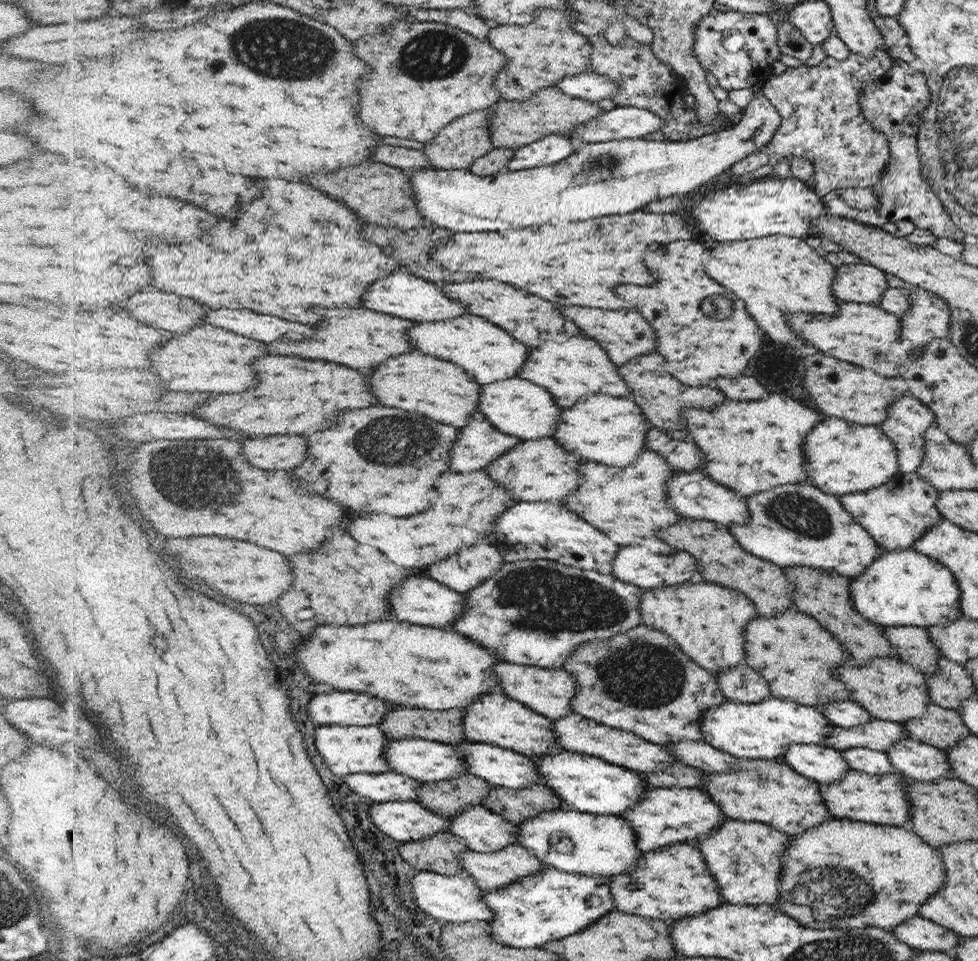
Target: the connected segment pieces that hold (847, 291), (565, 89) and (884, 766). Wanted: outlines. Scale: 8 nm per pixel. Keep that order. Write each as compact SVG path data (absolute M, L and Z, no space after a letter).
M866 262L844 264L836 269L834 293L838 300L876 304L888 287L885 272Z
M594 72L574 74L560 80L554 88L560 89L564 94L581 98L587 101L614 98L618 93L618 84Z
M849 748L842 751L852 770L883 775L894 772L893 762L885 752L869 748Z

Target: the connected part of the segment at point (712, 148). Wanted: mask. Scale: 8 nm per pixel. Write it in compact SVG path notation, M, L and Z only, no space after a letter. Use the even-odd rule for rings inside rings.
M760 87L755 88L753 99L741 115L725 129L687 141L656 141L625 138L608 142L588 143L570 157L555 165L539 166L535 169L500 172L480 176L468 168L442 170L436 168L414 168L405 170L411 178L410 186L415 194L418 212L446 230L454 233L488 232L508 230L518 226L536 226L538 216L546 214L558 220L586 220L609 214L628 214L644 208L659 198L698 192L712 177L722 174L746 157L758 153L766 146L780 127L781 117L776 107L762 95Z

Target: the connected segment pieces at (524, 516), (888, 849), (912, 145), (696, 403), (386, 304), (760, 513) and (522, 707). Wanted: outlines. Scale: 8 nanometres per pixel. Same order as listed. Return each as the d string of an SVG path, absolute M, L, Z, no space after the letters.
M548 501L515 502L498 518L495 528L492 534L488 534L486 543L502 552L505 563L545 559L581 570L608 573L619 548L622 548L578 514L570 512L562 504Z
M832 818L802 834L790 835L791 840L787 845L787 852L783 856L783 872L781 873L781 890L777 904L772 904L776 909L794 917L801 925L818 930L826 929L863 929L866 927L880 927L892 930L904 921L919 915L919 909L933 894L938 893L945 884L947 876L941 852L931 847L919 834L908 827L895 827L892 825L871 825L865 822L856 822L844 818Z
M892 59L890 71L882 79L874 79L864 86L859 96L864 118L871 123L872 129L885 134L891 147L887 172L871 188L881 202L874 211L894 223L909 220L917 228L928 230L937 238L957 237L958 228L952 224L950 215L944 212L938 196L932 192L933 188L926 179L921 148L917 145L918 129L923 122L921 116L930 103L930 95L926 78L918 64Z
M641 354L622 366L618 366L622 377L631 388L631 393L626 398L634 400L643 410L651 426L665 432L669 437L688 440L689 430L683 422L681 413L684 408L714 408L726 400L721 390L713 386L688 386L680 383L674 376L664 369L666 360L663 354Z
M403 271L402 274L400 272L390 274L388 278L382 278L382 280L374 282L368 288L368 292L364 292L362 302L364 302L364 308L416 321L417 323L448 320L467 313L467 307L461 302L452 300L440 285L416 277L406 271Z
M786 484L745 498L751 518L746 524L731 524L728 530L745 551L782 568L806 566L852 578L862 575L884 552L864 527L843 508L839 496L826 494L814 485Z
M495 691L478 697L465 710L465 734L468 741L494 743L508 750L525 754L531 758L557 752L558 746L553 729L553 719L538 714L524 703L508 698L508 695Z

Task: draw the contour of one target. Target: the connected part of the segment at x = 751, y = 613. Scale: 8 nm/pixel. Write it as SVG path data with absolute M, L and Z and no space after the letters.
M697 579L664 588L644 589L642 623L671 635L700 667L712 673L746 664L745 626L759 616L756 606L731 588Z

